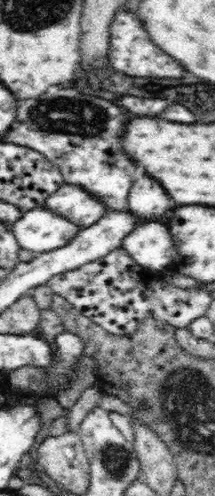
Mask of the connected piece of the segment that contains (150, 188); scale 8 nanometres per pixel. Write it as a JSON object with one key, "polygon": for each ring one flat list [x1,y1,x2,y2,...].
{"polygon":[[142,175,132,185,132,191,128,195,128,210,137,218,148,218,154,221,156,217,164,215,164,209,172,209,174,203,164,195,164,187,156,183,154,179,148,179,148,175]]}

